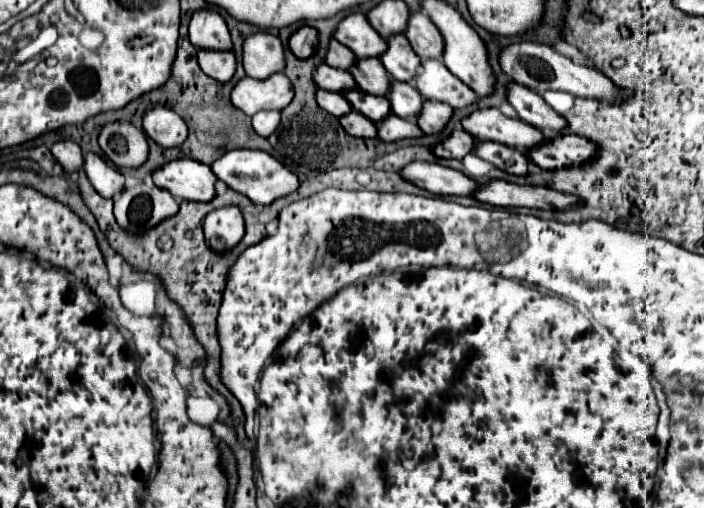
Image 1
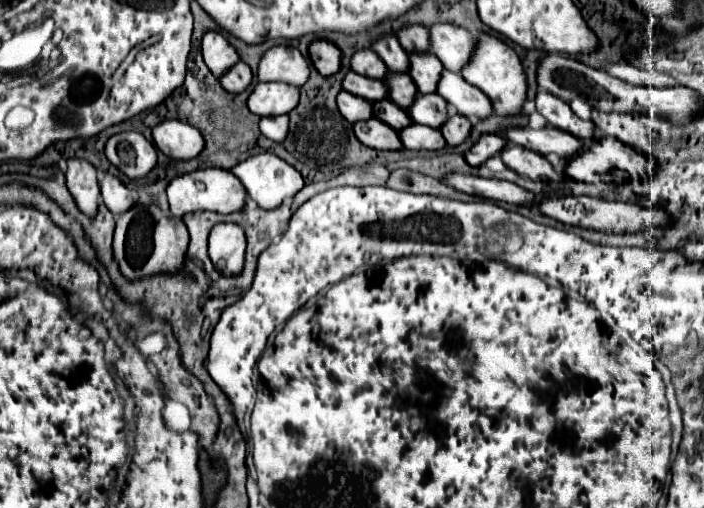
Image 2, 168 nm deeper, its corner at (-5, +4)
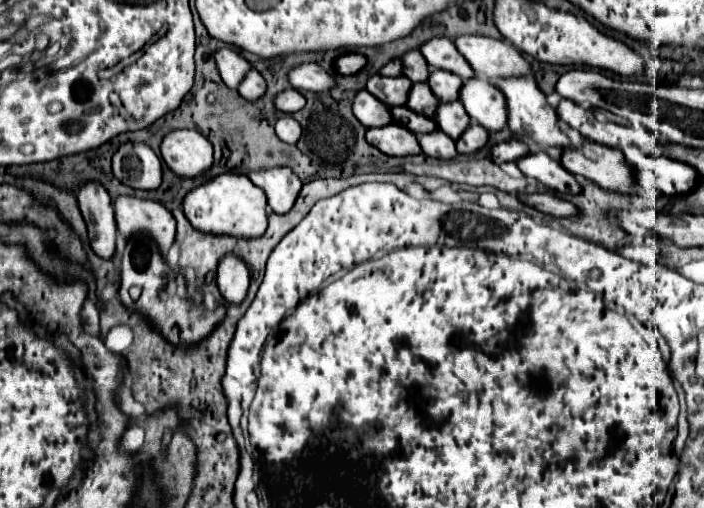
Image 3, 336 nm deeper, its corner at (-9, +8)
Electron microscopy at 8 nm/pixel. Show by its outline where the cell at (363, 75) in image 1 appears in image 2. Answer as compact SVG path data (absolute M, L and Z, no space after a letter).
M387 71L387 75L383 77L383 83L387 85L389 99L395 101L401 109L407 109L407 105L411 105L411 97L415 97L417 89L411 77L407 77L407 73Z

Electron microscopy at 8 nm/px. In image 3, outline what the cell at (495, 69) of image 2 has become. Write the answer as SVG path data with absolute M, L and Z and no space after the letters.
M515 77L515 79L499 79L497 87L505 93L507 97L507 109L509 109L509 129L519 135L519 137L529 137L535 143L543 147L559 147L567 149L571 145L569 137L557 127L557 111L555 107L547 105L545 95L537 87L533 77Z

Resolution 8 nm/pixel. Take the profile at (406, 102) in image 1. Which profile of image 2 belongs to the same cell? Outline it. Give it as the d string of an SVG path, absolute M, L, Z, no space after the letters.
M417 93L407 113L415 123L439 129L439 125L447 121L447 101L443 101L443 97L439 97L437 93L429 93L429 95Z

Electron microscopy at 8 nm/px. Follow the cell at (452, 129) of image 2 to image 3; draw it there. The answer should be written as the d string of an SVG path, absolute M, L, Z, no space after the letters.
M471 123L469 129L457 139L457 151L459 153L475 153L481 147L485 147L487 139L489 139L489 133L481 125Z

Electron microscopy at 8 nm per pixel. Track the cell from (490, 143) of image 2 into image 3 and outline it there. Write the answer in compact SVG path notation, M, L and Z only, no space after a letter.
M511 139L511 141L495 145L491 149L491 155L493 155L493 161L501 165L509 161L519 161L523 155L529 155L529 147L521 139Z

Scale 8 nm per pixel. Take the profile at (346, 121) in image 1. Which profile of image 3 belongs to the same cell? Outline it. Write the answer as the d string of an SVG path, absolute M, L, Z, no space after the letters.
M395 123L387 127L379 127L379 129L367 129L367 141L391 157L405 157L405 155L421 153L417 135L411 133L409 129L401 129Z

